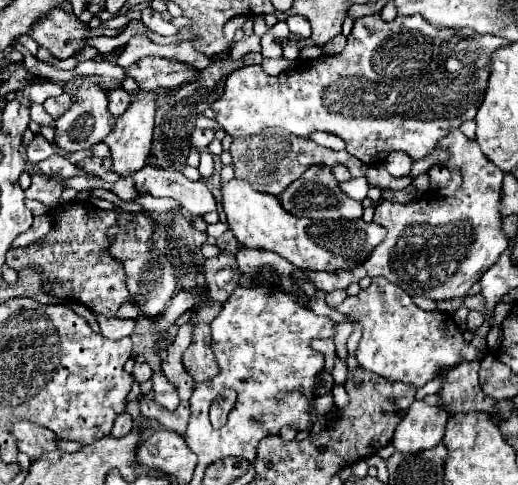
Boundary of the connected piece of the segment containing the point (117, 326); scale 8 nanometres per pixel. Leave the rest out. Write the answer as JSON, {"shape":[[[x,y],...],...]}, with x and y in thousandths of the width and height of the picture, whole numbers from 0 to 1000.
{"shape":[[[187,647],[195,689],[214,701],[232,701],[243,693],[251,693],[259,680],[264,658],[208,658],[197,647]]]}

